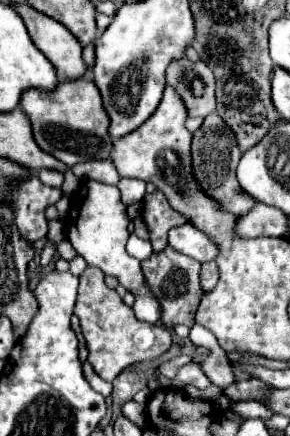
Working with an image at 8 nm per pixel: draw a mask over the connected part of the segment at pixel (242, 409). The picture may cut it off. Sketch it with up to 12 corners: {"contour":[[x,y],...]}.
{"contour":[[256,401],[233,404],[230,409],[244,419],[268,420],[274,413]]}

